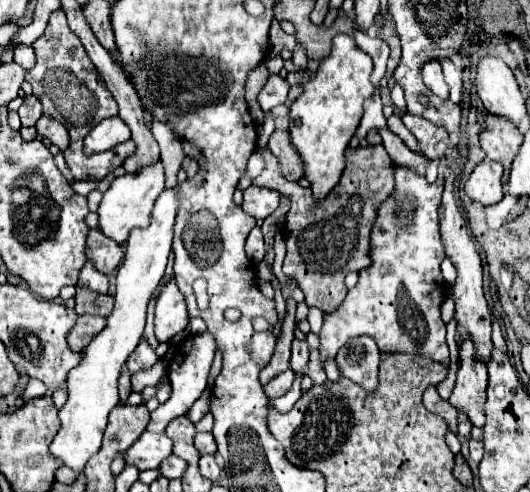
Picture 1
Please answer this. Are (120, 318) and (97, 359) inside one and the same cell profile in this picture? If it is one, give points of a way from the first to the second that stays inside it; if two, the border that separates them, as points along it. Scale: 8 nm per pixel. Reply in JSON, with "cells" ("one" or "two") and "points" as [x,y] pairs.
{"cells":"one","points":[[113,355]]}

